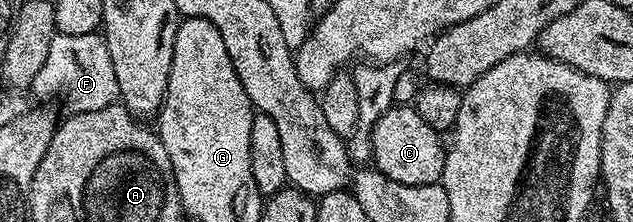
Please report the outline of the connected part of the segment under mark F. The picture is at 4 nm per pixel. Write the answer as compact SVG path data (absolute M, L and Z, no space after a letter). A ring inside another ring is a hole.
M103 33L86 36L56 34L54 40L50 40L46 64L42 64L38 76L34 76L30 90L40 98L61 98L69 115L98 112L113 105L119 99L120 89Z

